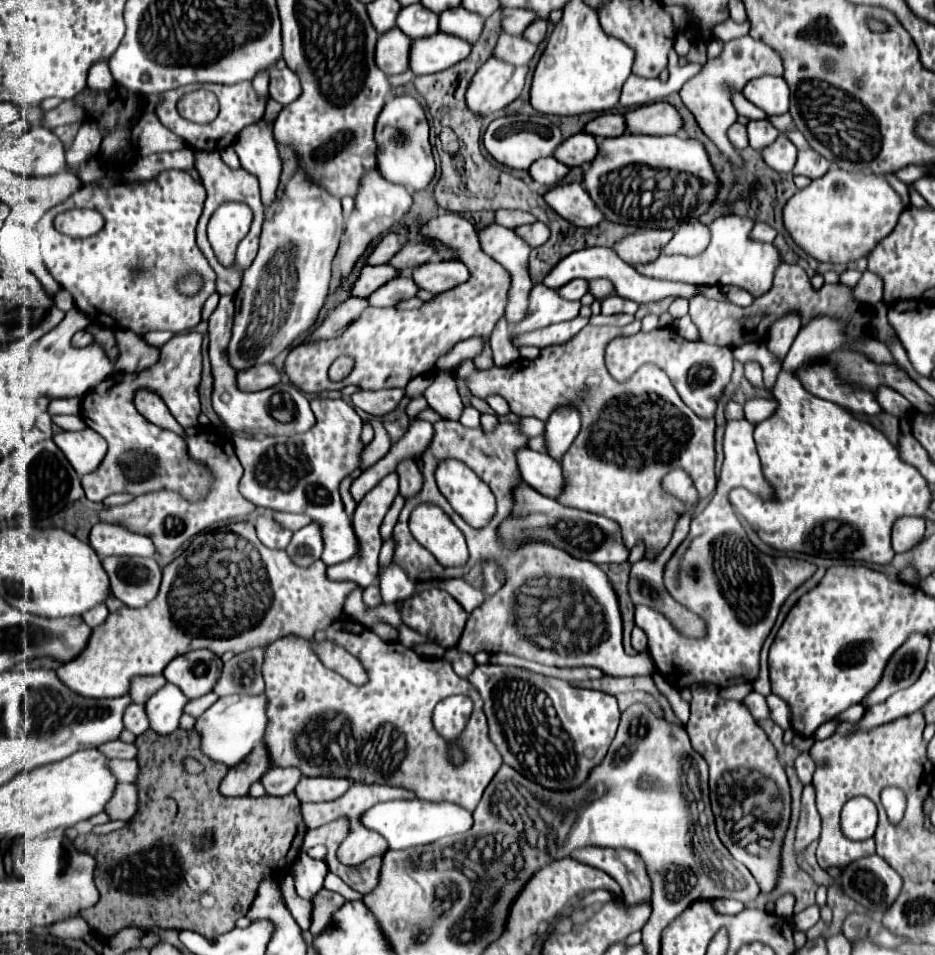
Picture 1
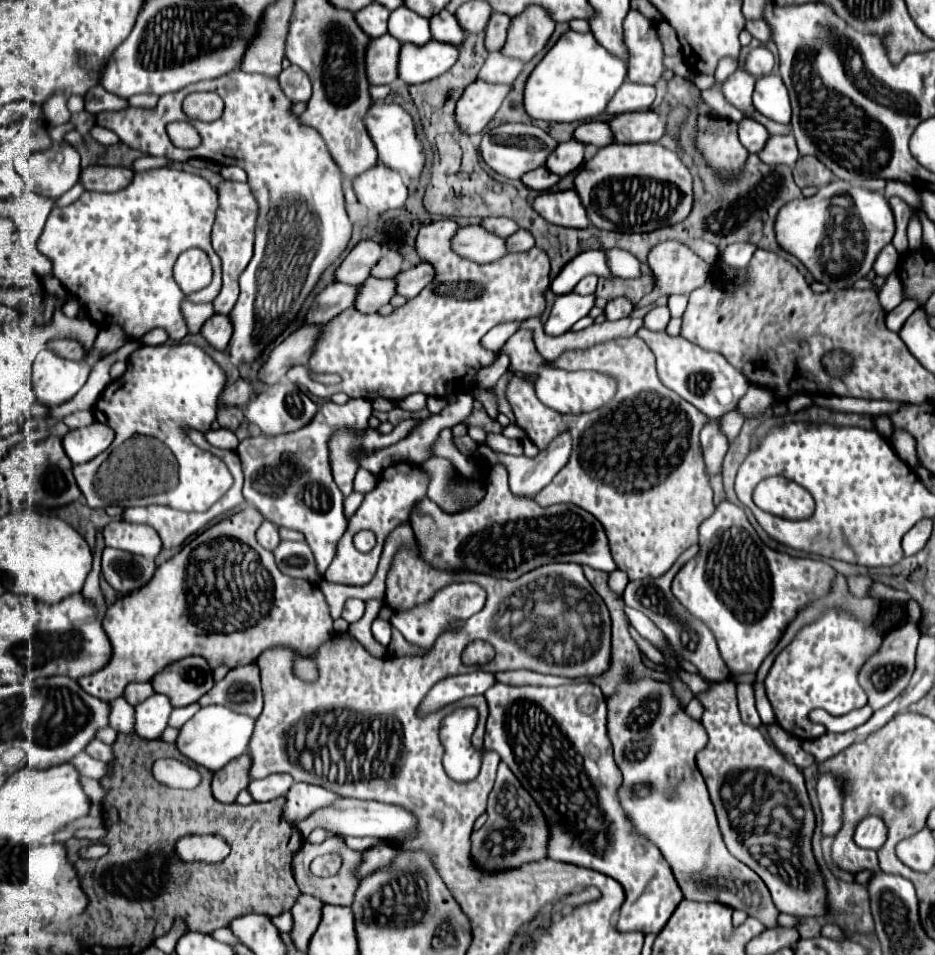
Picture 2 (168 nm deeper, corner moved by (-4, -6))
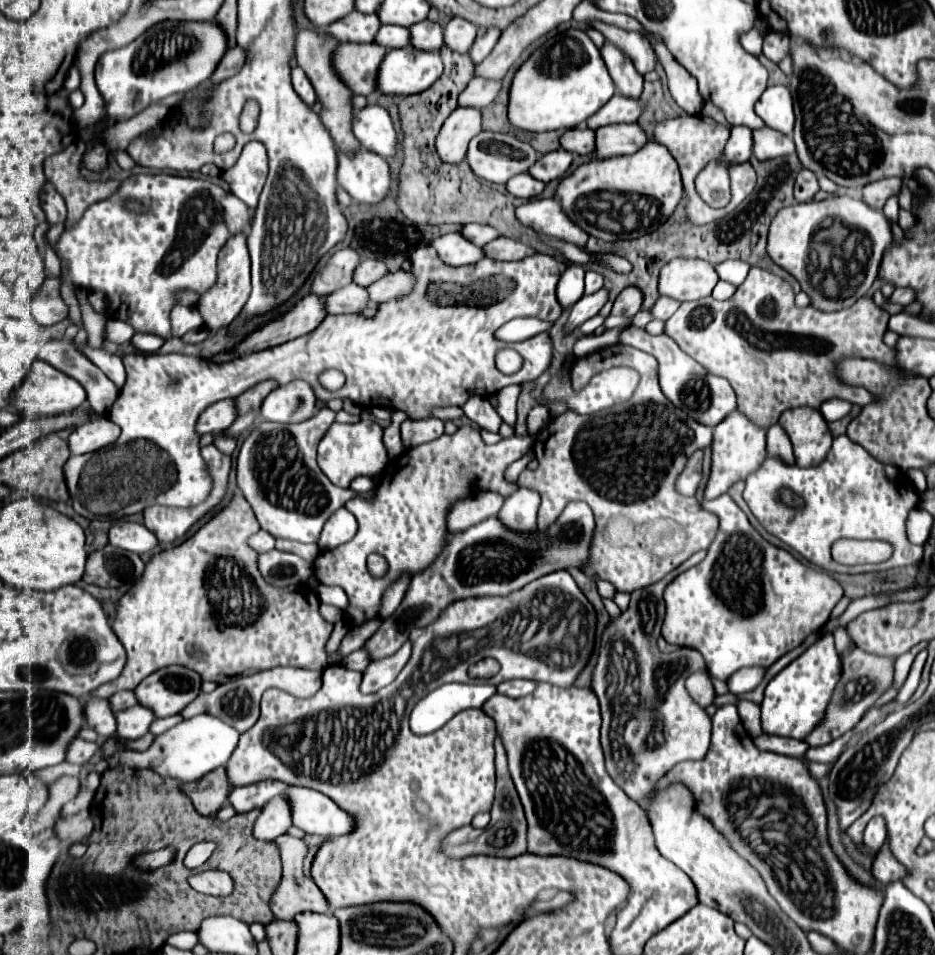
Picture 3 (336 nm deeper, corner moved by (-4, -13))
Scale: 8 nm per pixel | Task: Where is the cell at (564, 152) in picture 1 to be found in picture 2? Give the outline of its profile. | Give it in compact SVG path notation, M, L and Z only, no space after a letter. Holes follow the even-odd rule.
M572 139L572 141L560 143L554 149L550 159L546 161L546 167L552 173L564 177L564 175L576 171L582 163L584 163L584 143L578 143L576 139Z

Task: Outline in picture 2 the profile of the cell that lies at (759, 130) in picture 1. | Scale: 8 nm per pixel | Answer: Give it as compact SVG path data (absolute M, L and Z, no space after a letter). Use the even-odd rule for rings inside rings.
M742 119L738 123L738 137L740 137L740 143L748 149L748 151L754 151L754 153L760 153L766 145L766 141L770 139L770 133L766 131L764 125L760 125L758 121L754 119Z

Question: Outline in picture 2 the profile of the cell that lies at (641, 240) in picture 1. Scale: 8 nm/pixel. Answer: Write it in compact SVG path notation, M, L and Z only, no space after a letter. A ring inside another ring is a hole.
M664 241L650 249L648 253L648 267L656 275L656 287L660 295L672 293L690 293L696 287L710 281L712 267L698 259L684 243L678 241Z

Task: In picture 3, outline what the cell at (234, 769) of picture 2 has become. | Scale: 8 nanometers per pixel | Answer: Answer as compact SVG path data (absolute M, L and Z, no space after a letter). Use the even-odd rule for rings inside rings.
M218 768L196 782L182 784L180 790L192 800L194 808L198 808L198 814L214 816L230 792L226 768Z

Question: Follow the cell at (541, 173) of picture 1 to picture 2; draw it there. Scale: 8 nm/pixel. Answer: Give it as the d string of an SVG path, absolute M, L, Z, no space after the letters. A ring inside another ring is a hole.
M538 167L538 169L530 171L530 173L526 173L526 175L522 177L522 181L524 181L524 185L526 185L528 189L548 191L550 187L554 187L554 185L560 181L560 177L554 175L552 171L548 171L546 167Z

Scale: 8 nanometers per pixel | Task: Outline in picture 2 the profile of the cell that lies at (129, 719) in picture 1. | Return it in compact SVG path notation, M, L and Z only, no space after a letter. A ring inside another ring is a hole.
M116 699L110 703L110 727L116 729L118 733L134 733L134 707L126 703L126 699Z

